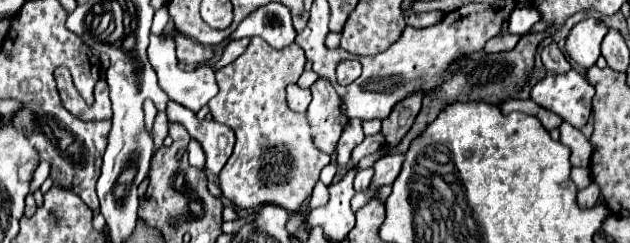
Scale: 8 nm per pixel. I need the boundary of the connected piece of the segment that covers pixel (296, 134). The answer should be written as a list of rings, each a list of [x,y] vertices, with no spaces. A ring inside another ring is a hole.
[[[254,37],[248,49],[234,63],[216,71],[216,83],[220,91],[214,99],[210,99],[208,105],[214,115],[214,121],[232,127],[236,133],[234,153],[228,159],[226,167],[220,171],[218,179],[224,197],[242,209],[256,209],[260,205],[272,203],[286,209],[288,213],[298,213],[306,199],[312,195],[312,189],[320,179],[320,171],[332,161],[330,155],[322,153],[314,145],[314,131],[306,113],[294,113],[286,103],[286,85],[298,81],[304,71],[304,65],[306,55],[296,43],[284,49],[274,49],[264,39]]]

